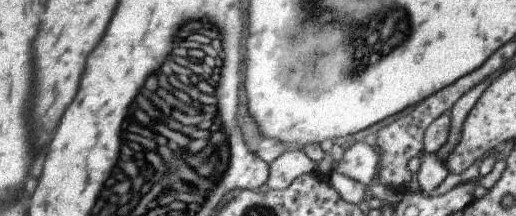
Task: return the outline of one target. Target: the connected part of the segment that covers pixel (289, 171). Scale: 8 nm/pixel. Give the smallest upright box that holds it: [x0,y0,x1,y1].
[266,148,317,189]

